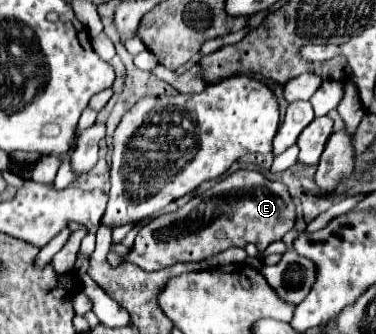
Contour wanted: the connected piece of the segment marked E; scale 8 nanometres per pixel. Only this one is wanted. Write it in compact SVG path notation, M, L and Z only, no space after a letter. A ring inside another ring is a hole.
M240 169L220 179L212 189L196 195L174 213L144 223L136 235L134 247L126 257L108 255L112 267L128 261L144 271L160 271L174 263L198 263L230 247L246 247L254 243L264 251L270 243L282 239L296 221L294 201L280 181L270 181L258 169Z

